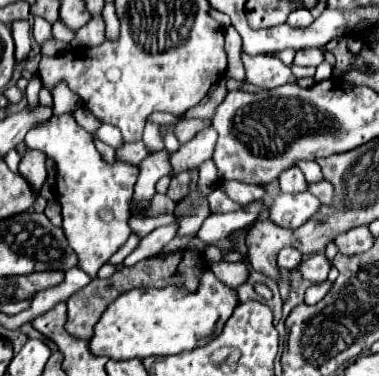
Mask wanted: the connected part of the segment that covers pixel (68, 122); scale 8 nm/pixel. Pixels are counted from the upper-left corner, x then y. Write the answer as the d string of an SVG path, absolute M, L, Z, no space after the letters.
M73 114L51 116L45 124L33 128L25 136L25 144L33 150L45 152L55 160L55 194L61 204L65 236L79 256L79 268L85 270L91 278L97 278L97 270L127 242L131 234L127 218L139 166L123 160L115 160L113 164L105 162L99 156L91 134L75 122Z

